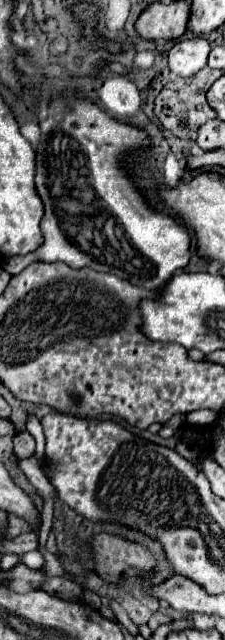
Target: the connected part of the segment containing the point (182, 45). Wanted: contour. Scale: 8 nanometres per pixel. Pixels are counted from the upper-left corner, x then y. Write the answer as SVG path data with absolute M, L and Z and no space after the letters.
M201 36L195 38L183 38L177 40L175 46L169 50L169 68L177 76L193 76L197 74L205 64L209 56L209 42Z

